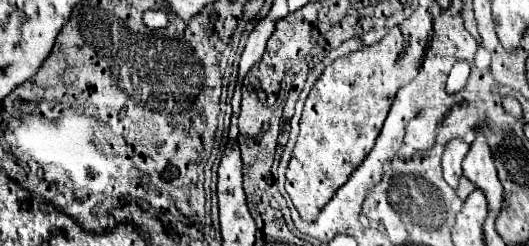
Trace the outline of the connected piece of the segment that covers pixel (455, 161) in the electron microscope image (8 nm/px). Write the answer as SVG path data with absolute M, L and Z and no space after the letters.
M454 138L446 144L444 156L442 156L442 168L444 168L444 180L452 186L458 188L458 178L462 176L462 160L468 154L470 144L464 142L462 138Z

